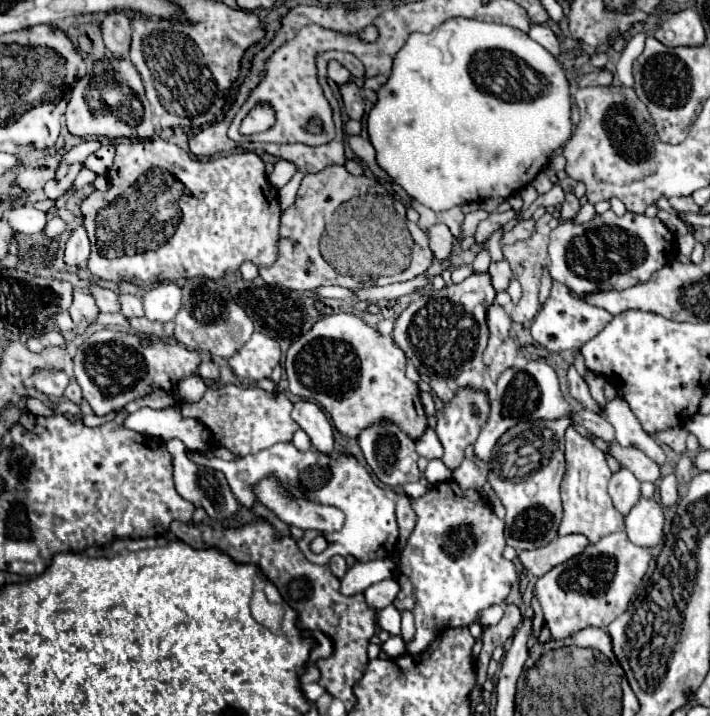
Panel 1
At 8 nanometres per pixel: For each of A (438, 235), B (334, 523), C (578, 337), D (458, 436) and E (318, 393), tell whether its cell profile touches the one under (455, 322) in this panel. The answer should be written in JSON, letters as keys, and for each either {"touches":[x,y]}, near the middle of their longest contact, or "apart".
{"A":"apart","B":"apart","C":"apart","D":{"touches":[462,389]},"E":{"touches":[399,348]}}

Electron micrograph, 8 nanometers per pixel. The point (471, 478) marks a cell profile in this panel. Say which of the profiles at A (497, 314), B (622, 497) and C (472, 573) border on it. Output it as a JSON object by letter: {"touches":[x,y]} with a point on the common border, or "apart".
{"A":"apart","B":"apart","C":{"touches":[462,489]}}

